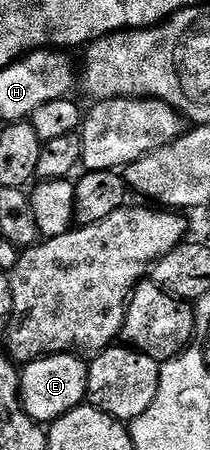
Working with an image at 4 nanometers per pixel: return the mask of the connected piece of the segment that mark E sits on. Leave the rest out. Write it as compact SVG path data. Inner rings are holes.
M48 353L37 357L35 361L25 362L18 374L18 397L32 420L39 423L53 423L68 411L80 407L86 401L88 391L89 364L79 354Z

